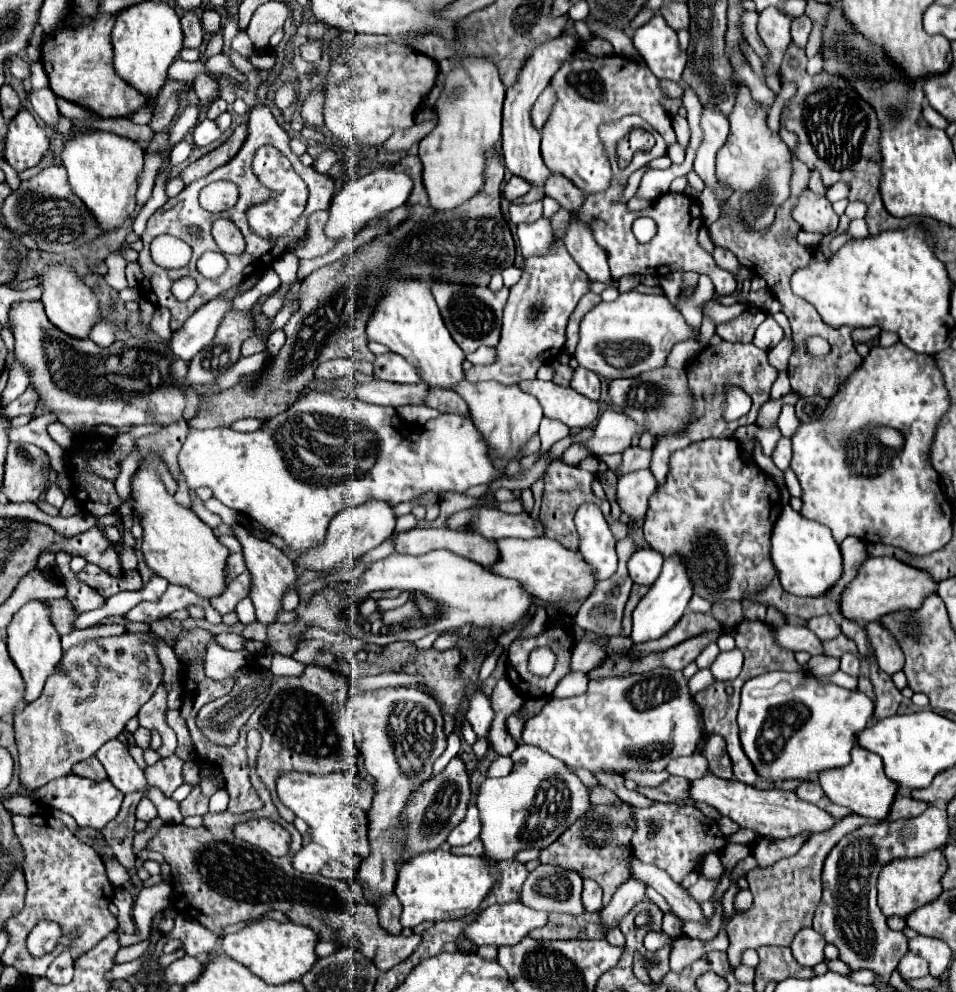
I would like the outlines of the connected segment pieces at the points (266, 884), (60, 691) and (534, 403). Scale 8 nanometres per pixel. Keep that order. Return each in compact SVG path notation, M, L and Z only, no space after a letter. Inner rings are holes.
M222 812L222 814L206 814L204 816L204 822L202 826L198 828L188 828L184 824L164 824L146 844L148 850L154 850L154 852L160 852L166 862L170 864L172 868L172 888L174 888L174 894L172 894L172 904L174 908L182 914L188 914L190 918L198 920L202 926L206 926L208 930L216 932L216 934L222 934L224 932L224 926L228 924L236 924L236 922L248 922L248 918L256 920L260 916L264 916L266 912L270 910L278 910L278 912L284 912L290 922L294 924L302 924L302 926L308 926L312 928L320 940L336 940L338 946L354 946L354 948L360 948L364 956L368 956L370 960L376 962L376 968L378 970L390 970L394 968L396 964L404 962L420 944L422 936L418 934L412 934L412 936L390 936L388 934L388 940L376 944L376 930L382 930L382 926L378 924L378 914L376 914L376 908L372 904L368 904L364 900L364 894L360 890L360 886L356 886L356 882L344 882L344 880L328 880L320 874L302 874L302 872L296 872L292 868L292 854L298 852L298 848L302 848L302 836L298 834L298 830L284 822L278 814L276 814L276 822L282 824L284 828L288 828L290 836L292 836L292 842L290 842L290 854L288 856L282 856L282 858L274 858L270 856L268 852L244 842L244 840L238 840L232 830L238 822L246 822L250 818L250 814L230 814L230 812Z
M124 632L66 650L40 698L14 716L22 786L38 790L50 780L68 776L74 764L88 760L102 744L122 734L126 722L162 684L162 674L152 632Z
M494 380L486 382L460 382L454 388L470 406L472 422L482 432L488 448L494 452L494 458L512 460L518 456L520 448L526 444L530 436L538 432L538 424L542 420L542 406L534 396L528 396L518 386L504 386Z

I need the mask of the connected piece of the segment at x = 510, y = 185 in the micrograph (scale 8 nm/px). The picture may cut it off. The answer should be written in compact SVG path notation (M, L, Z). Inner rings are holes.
M512 176L512 178L506 182L506 186L504 186L504 190L502 190L502 196L512 202L512 200L524 196L528 190L530 190L530 184L528 184L528 182Z

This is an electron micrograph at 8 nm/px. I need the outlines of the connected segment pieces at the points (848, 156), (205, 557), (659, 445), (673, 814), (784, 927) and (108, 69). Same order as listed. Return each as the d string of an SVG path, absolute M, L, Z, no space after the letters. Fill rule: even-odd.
M790 42L786 50L786 60L780 64L780 84L786 82L796 84L796 94L786 100L784 108L788 108L788 116L784 120L784 128L798 136L798 150L794 156L804 162L810 170L818 172L824 186L832 186L836 182L848 182L850 192L848 200L860 200L868 206L866 224L870 234L876 236L886 230L902 230L908 226L908 220L894 218L886 212L882 198L880 198L880 176L882 176L882 156L880 156L880 122L876 110L866 102L860 100L860 94L846 82L842 76L832 76L822 70L816 76L806 72L806 54L804 50ZM790 58L798 58L800 66L794 70L788 66Z
M156 452L144 454L140 470L136 470L136 474L132 476L132 510L142 516L142 552L146 564L170 584L180 584L200 598L212 600L226 590L226 558L230 552L216 540L214 530L208 528L192 510L182 508L174 502L174 496L166 492L164 484L156 476L158 462L160 456Z
M720 342L712 354L712 350L700 350L700 354L696 356L696 362L692 362L688 366L688 384L690 384L690 392L696 396L694 404L694 416L692 422L688 426L686 432L676 434L676 436L664 436L658 438L654 444L654 456L652 456L652 466L650 470L654 472L658 484L662 484L666 480L668 474L668 456L674 450L680 450L692 442L698 440L706 440L706 438L732 438L736 428L740 426L748 426L756 422L758 410L760 406L768 400L770 396L770 388L774 384L774 380L778 378L778 370L774 366L770 366L768 362L768 354L764 350L760 350L754 344L732 344L732 342ZM728 386L738 386L742 388L750 398L752 398L752 410L734 420L734 422L726 422L724 420L724 400L726 400L726 388Z
M662 804L652 808L632 808L634 818L634 836L632 836L632 850L634 854L646 862L654 864L670 874L674 882L682 882L682 878L696 870L696 864L710 852L720 852L726 844L724 834L720 832L718 824L706 818L696 806L678 806L678 804ZM646 820L658 820L658 832L654 838L646 834Z
M850 814L844 820L838 820L836 828L830 828L830 832L810 836L794 856L784 858L768 868L754 868L746 874L750 892L754 896L754 904L748 912L736 914L726 924L726 932L730 938L728 962L732 964L732 968L740 966L744 950L760 946L790 946L798 930L812 926L812 918L822 896L824 858L834 848L834 844L838 844L846 834L872 822L874 820L860 820L860 816Z
M96 14L88 26L60 24L44 36L40 48L40 62L48 74L50 90L58 98L82 108L92 108L102 118L124 118L144 104L144 96L140 96L130 84L124 84L114 72L110 44L114 22L116 18L112 14Z

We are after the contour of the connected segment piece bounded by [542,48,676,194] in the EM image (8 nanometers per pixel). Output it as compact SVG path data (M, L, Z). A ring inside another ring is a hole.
M578 48L576 54L560 66L560 72L552 78L552 86L556 88L558 100L542 128L542 158L550 172L568 178L586 194L604 192L612 182L612 170L598 138L600 124L626 114L638 114L664 136L668 146L676 142L670 114L660 104L660 100L668 96L644 62L622 56L598 58Z

